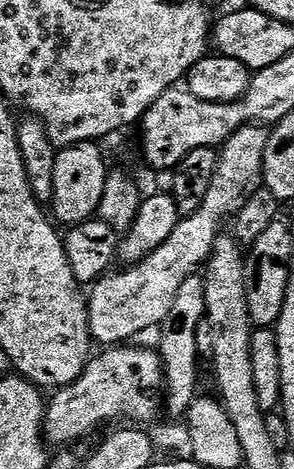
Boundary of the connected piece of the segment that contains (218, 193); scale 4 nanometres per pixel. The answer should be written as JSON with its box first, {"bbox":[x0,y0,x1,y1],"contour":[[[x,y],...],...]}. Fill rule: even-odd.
{"bbox":[87,124,270,346],"contour":[[[250,124],[237,130],[237,134],[230,136],[218,149],[217,170],[213,170],[213,182],[209,185],[201,206],[193,210],[193,214],[179,219],[177,226],[173,226],[173,234],[169,234],[169,238],[165,238],[165,242],[161,242],[161,246],[157,246],[157,250],[153,250],[153,254],[146,256],[140,264],[124,267],[124,272],[112,271],[102,280],[95,281],[87,296],[87,317],[91,327],[91,339],[96,345],[123,346],[134,341],[131,340],[134,336],[139,336],[150,328],[158,329],[162,325],[177,299],[177,290],[181,290],[185,283],[185,278],[196,275],[206,265],[217,238],[224,235],[226,228],[223,227],[226,224],[228,227],[229,221],[238,214],[241,206],[245,206],[245,202],[249,202],[249,198],[253,198],[253,194],[257,194],[257,190],[263,187],[265,146],[269,146],[270,137],[270,131],[262,124]]]}

